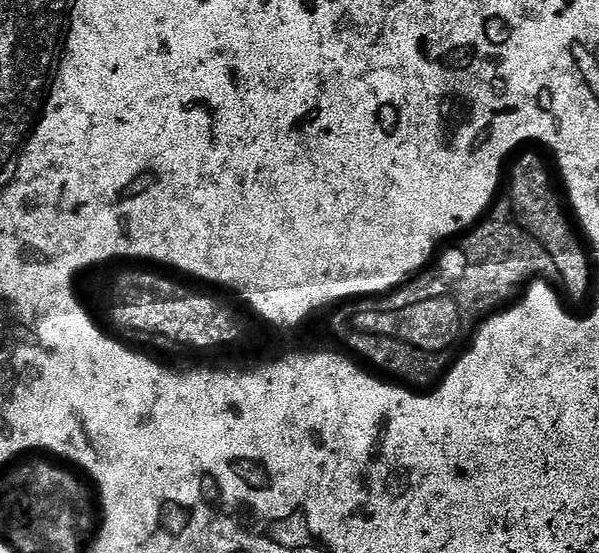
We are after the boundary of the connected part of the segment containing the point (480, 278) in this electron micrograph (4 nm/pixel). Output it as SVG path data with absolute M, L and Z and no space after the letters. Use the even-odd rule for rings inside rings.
M485 216L467 234L466 241L476 241L476 245L463 246L468 252L468 261L458 262L460 274L454 300L467 316L469 313L479 319L487 318L503 310L529 283L556 277L554 259L550 259L546 247L529 235L515 216L508 221L504 221L504 217L490 221Z

